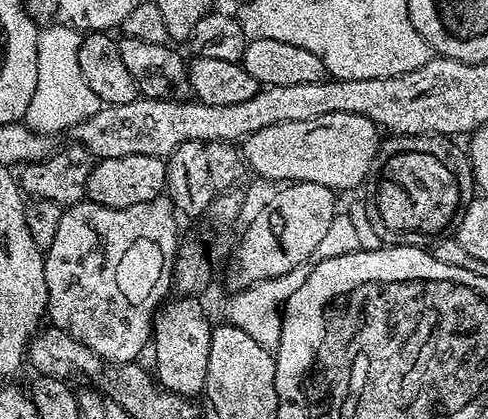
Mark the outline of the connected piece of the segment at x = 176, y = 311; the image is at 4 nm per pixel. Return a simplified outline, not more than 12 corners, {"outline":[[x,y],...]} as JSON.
{"outline":[[195,297],[153,320],[160,387],[202,396],[212,320]]}

